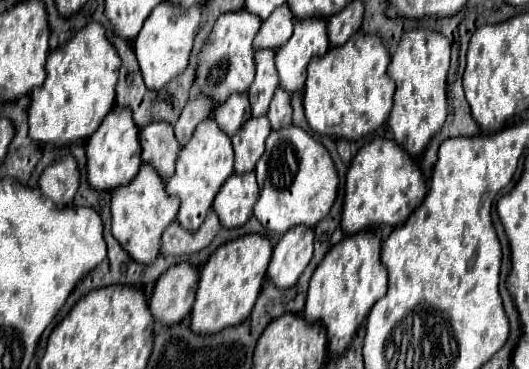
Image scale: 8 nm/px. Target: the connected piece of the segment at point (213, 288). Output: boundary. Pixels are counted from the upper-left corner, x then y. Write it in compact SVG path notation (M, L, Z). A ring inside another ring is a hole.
M256 233L244 235L218 247L200 271L196 301L192 307L190 323L192 331L196 331L198 335L214 335L220 333L224 327L240 325L250 315L258 299L270 257L272 257L270 241L264 235Z

